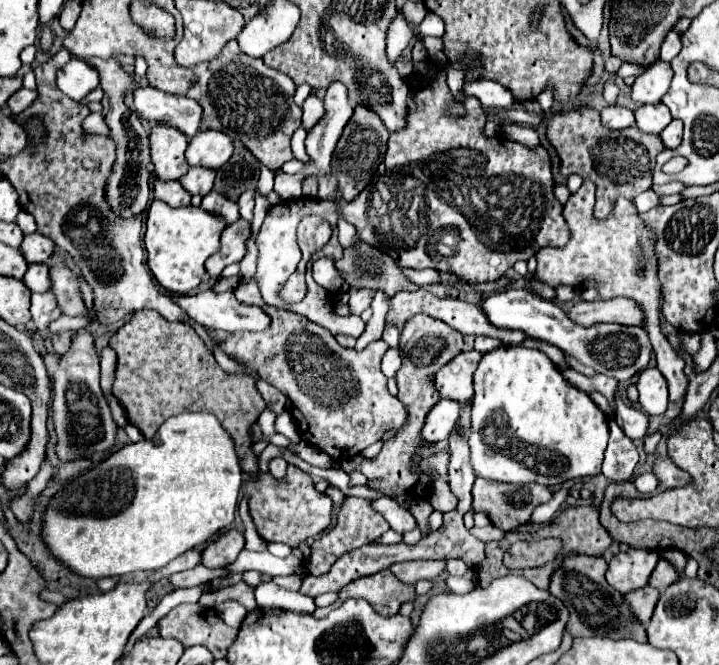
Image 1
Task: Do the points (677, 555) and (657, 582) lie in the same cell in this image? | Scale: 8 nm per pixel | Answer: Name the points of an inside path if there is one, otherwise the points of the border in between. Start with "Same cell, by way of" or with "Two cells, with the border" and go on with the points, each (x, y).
Two cells, with the border (661, 557), (666, 558), (666, 560), (669, 560), (676, 567), (676, 570), (682, 573)

